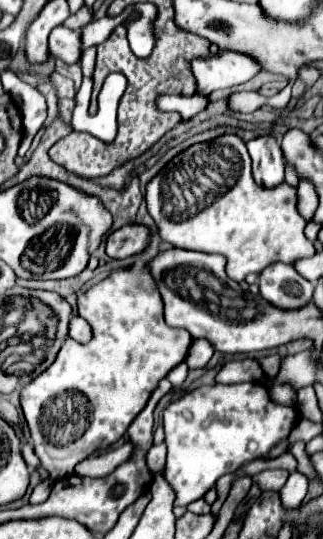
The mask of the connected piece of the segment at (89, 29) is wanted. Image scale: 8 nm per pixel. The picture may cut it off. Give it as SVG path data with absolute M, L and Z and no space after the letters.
M107 17L93 19L91 23L87 23L81 29L81 49L103 43L111 35L113 27L117 27L117 19L107 19Z

